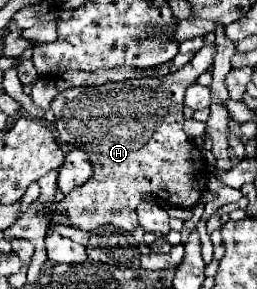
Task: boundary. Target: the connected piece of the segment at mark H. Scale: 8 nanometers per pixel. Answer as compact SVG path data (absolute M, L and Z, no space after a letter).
M208 43L192 57L190 63L164 77L134 77L118 83L104 83L98 87L74 87L54 97L50 107L56 117L56 131L60 139L86 151L94 171L86 185L76 187L58 203L58 209L70 217L72 227L92 231L100 225L112 225L124 231L134 231L136 207L146 195L154 195L172 207L184 209L190 209L200 201L208 183L208 167L194 141L182 131L182 103L188 87L212 67L214 55L216 45Z

